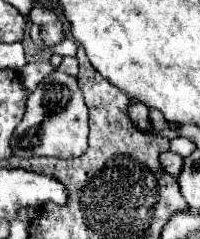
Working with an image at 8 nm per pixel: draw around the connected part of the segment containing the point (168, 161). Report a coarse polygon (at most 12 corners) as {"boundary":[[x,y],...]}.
{"boundary":[[172,151],[160,155],[162,167],[170,175],[182,169],[182,157]]}

